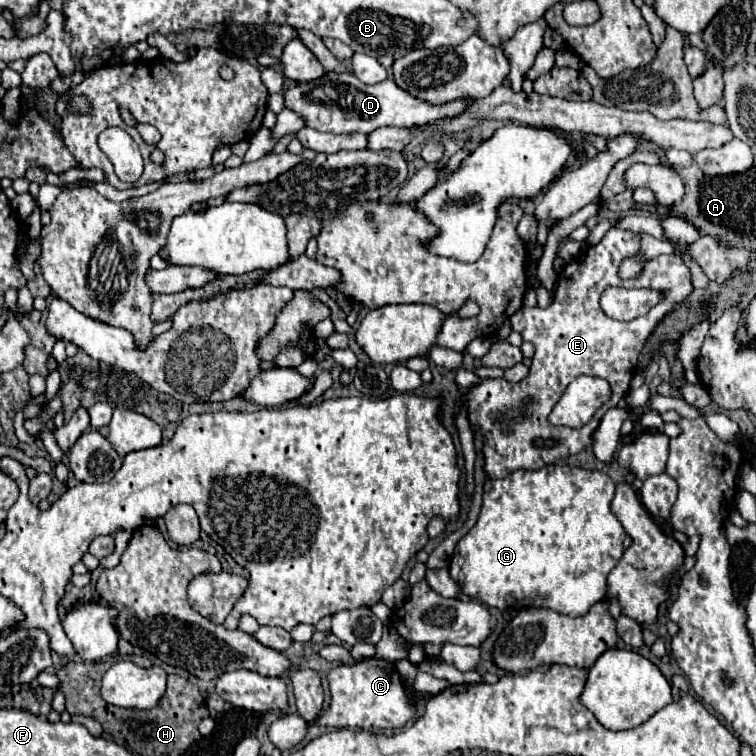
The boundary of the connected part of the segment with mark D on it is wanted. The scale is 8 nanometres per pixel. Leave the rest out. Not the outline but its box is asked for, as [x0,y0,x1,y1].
[281,71,471,133]

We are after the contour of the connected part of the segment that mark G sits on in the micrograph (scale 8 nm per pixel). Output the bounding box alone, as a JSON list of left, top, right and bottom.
[449,465,625,617]

